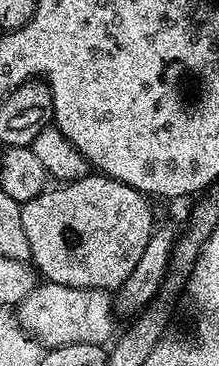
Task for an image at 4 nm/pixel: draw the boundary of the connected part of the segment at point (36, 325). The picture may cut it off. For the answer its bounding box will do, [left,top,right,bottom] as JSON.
[17,281,116,347]

